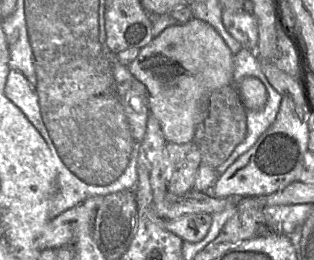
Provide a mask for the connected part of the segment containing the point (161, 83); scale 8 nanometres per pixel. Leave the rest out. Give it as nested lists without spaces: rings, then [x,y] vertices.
[[[195,18],[169,26],[140,49],[128,68],[146,87],[150,114],[158,120],[167,143],[193,141],[197,126],[206,117],[212,93],[233,83],[233,60],[234,54],[219,33]]]

